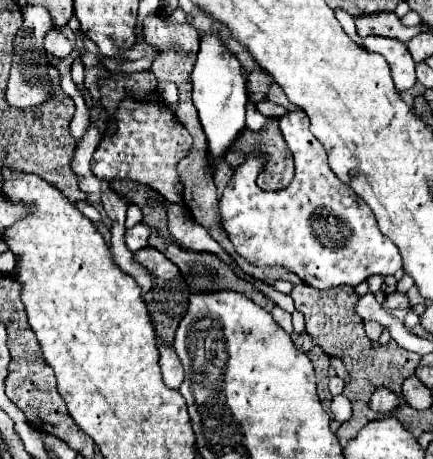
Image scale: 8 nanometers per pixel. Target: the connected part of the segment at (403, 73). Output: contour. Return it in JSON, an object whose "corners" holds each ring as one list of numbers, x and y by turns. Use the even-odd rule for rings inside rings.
{"corners":[[367,36,367,38,363,38,363,48,367,48,369,52,381,54,387,60,391,74,393,74,395,88,399,92,409,90,417,82,415,60,413,60,411,52,407,50,407,46,401,44,399,40,385,38,385,36]]}

